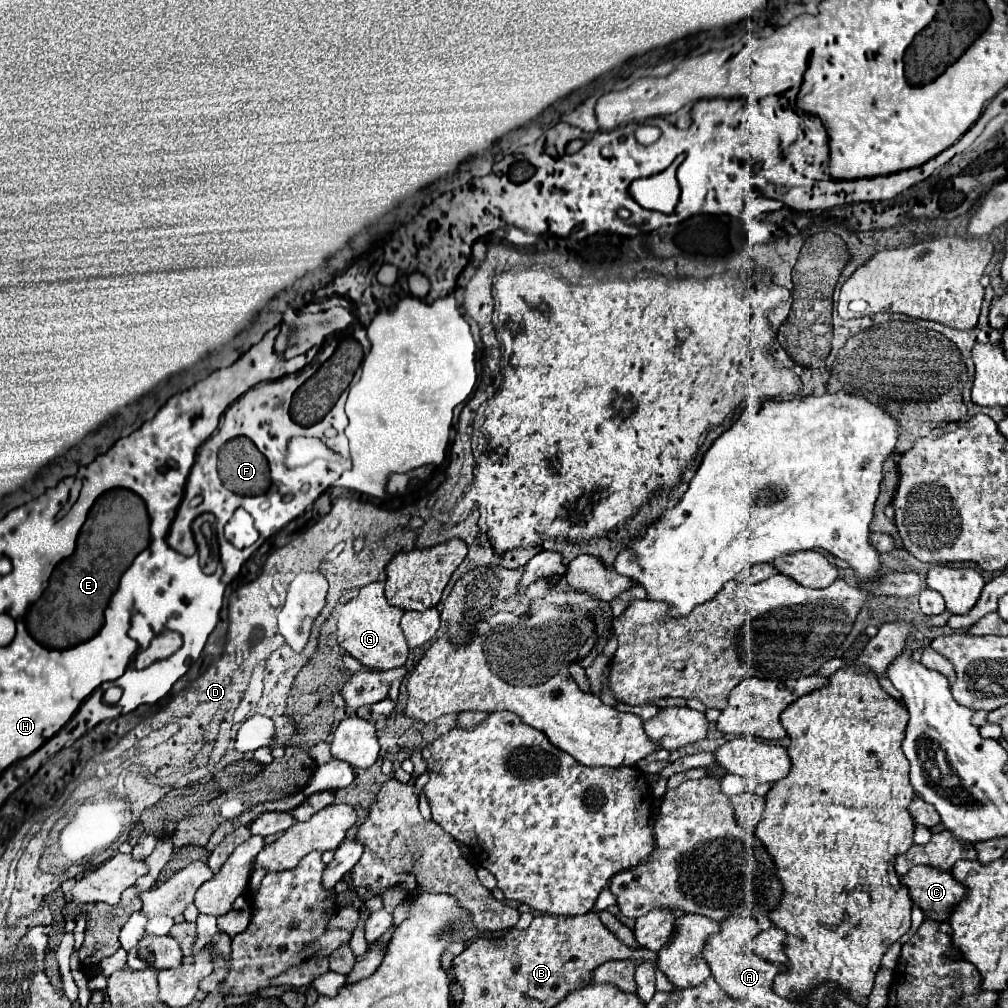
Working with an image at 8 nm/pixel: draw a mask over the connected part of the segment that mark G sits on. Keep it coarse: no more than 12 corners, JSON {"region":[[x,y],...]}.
{"region":[[384,582],[340,608],[338,644],[372,670],[400,668],[404,610]]}

